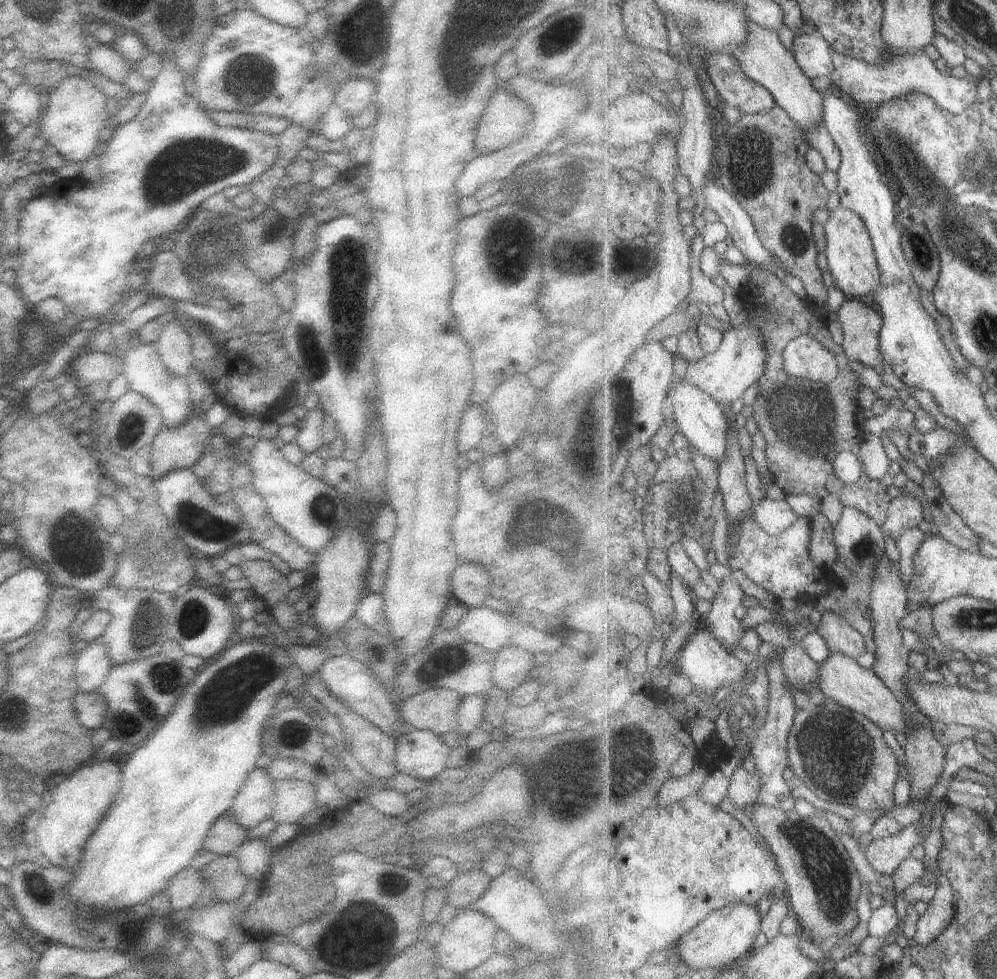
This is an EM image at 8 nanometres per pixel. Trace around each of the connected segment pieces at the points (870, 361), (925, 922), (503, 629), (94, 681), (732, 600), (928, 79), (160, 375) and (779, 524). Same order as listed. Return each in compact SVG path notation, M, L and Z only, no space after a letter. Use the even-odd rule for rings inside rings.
M845 298L836 314L844 333L844 341L841 345L850 362L858 362L862 366L880 371L885 362L879 348L884 318L871 308L869 301L859 300L859 298Z
M937 870L938 890L928 909L916 924L913 943L927 945L936 940L953 923L956 907L951 882Z
M485 606L469 610L461 616L459 622L452 627L457 632L457 638L477 642L485 650L499 652L503 646L509 644L509 622L503 614L489 610Z
M102 636L89 642L77 654L74 680L79 693L93 693L100 690L112 670Z
M733 576L718 587L719 592L711 601L711 609L704 615L705 622L710 622L713 636L729 651L735 652L744 635L742 621L737 620L735 609L743 604L745 594Z
M833 51L833 58L835 71L829 77L830 84L850 97L857 106L866 102L881 104L909 94L927 94L945 110L957 114L977 102L977 90L980 87L974 76L967 74L965 78L956 78L947 69L945 72L939 72L933 60L923 51L915 55L891 58L885 64L871 64L837 51Z
M138 330L133 333L135 336L129 340L130 346L124 355L124 372L122 373L127 380L128 389L149 398L149 401L159 410L162 426L169 429L182 426L194 410L189 398L189 381L185 377L171 375L160 362L156 344L141 343Z
M765 497L754 508L753 516L767 531L767 534L783 534L787 528L793 526L799 515L787 504L787 501L778 501Z

